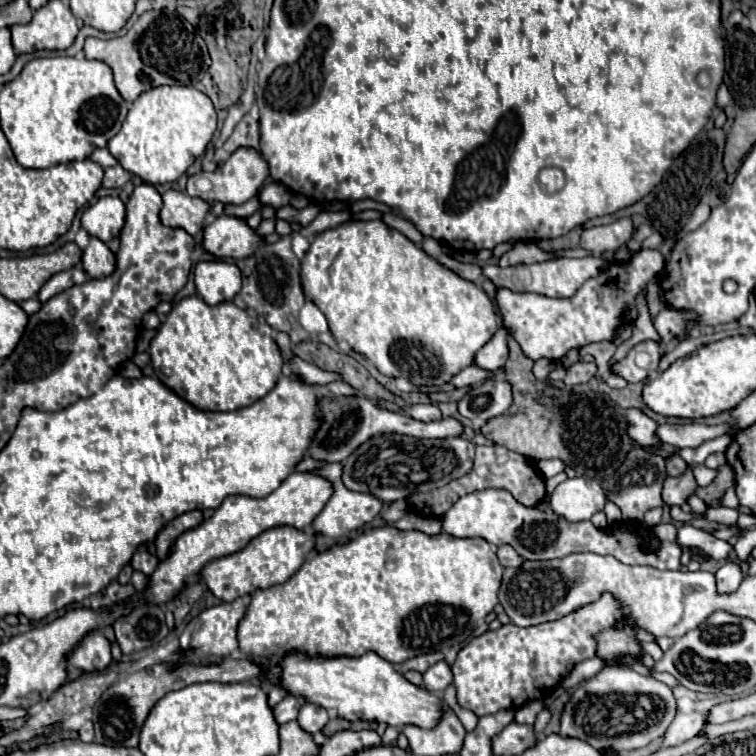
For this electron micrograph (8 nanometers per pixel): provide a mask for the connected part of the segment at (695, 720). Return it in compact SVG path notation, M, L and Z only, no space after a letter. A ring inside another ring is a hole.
M678 713L664 735L664 747L680 745L698 735L706 725L706 713Z

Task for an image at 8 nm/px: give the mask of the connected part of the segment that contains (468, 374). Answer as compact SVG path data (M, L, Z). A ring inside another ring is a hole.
M470 365L470 367L462 369L462 373L458 373L458 375L454 375L454 377L452 377L452 385L454 385L454 387L474 385L474 383L480 383L482 379L486 379L486 377L490 377L490 375L498 375L498 371L490 373L490 371L478 369L476 365Z

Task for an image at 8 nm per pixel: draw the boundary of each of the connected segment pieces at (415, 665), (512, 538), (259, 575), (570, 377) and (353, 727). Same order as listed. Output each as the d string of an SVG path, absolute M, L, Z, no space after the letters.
M428 653L428 655L418 655L418 657L412 657L408 659L404 665L402 665L402 673L406 671L418 671L418 673L424 673L430 665L438 663L442 659L442 653Z
M484 489L458 499L452 505L452 509L446 515L442 515L442 533L448 533L452 537L482 537L492 545L512 545L524 559L556 559L572 553L598 553L598 555L612 555L626 565L652 565L656 569L676 571L680 569L680 553L682 553L680 547L674 543L676 527L672 523L656 525L652 529L652 537L660 541L660 547L646 551L644 549L646 535L642 535L642 545L640 545L640 535L632 525L620 523L618 529L602 531L594 527L590 521L568 523L560 515L546 513L538 507L520 505L504 489Z
M294 527L268 529L256 539L252 539L242 551L206 563L200 571L200 577L206 587L214 593L214 597L218 597L220 601L234 601L238 597L252 595L258 589L266 589L288 581L300 569L304 559L312 555L314 539L316 537L312 533L298 531Z
M574 363L568 371L566 371L566 377L564 377L564 383L566 385L580 385L580 383L588 383L594 375L596 375L596 363Z
M334 717L328 721L328 725L322 729L322 733L326 737L338 733L338 731L362 731L362 729L370 729L370 723L366 721L356 721L356 723L350 723L346 719L340 719L340 717Z

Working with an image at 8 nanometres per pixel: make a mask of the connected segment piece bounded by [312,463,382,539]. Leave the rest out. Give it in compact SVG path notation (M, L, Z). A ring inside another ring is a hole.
M330 463L330 465L326 465L324 469L314 471L314 473L318 473L318 475L322 475L322 477L330 479L332 485L334 485L334 495L332 495L330 501L326 503L324 511L322 511L322 513L314 519L314 523L312 523L312 533L314 533L314 535L332 537L332 539L334 539L334 537L346 537L350 531L356 531L356 529L360 529L362 525L372 523L372 521L380 515L382 503L380 503L374 495L354 493L354 491L350 491L350 489L346 489L346 487L342 485L342 463Z

